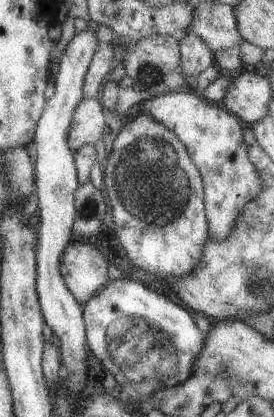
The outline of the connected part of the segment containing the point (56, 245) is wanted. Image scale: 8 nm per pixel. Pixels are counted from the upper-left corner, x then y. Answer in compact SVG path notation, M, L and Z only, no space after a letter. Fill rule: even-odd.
M89 21L87 27L87 31L75 34L73 39L65 45L54 76L55 93L51 99L47 99L32 141L35 149L34 189L37 191L37 211L39 211L37 213L39 222L35 226L37 237L34 244L34 261L38 267L39 305L42 306L43 318L46 319L47 326L59 338L60 363L62 367L65 365L69 373L69 379L65 385L67 393L83 387L85 383L83 377L87 371L85 363L81 363L85 361L83 345L85 345L86 337L86 331L83 331L81 307L73 299L60 271L60 262L68 245L67 241L73 236L74 192L79 185L74 155L68 146L68 130L74 117L74 110L81 103L86 70L99 45L94 37L94 29L97 25Z

